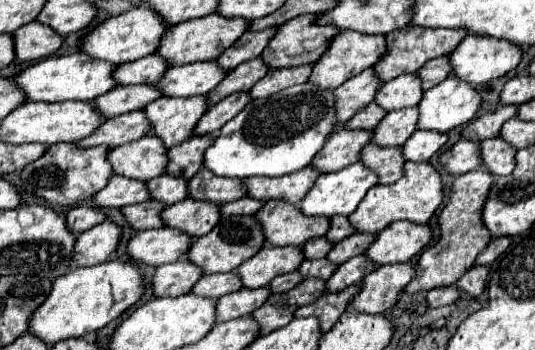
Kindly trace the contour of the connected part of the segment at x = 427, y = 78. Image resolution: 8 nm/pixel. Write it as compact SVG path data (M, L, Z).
M447 58L427 60L427 62L423 64L423 68L419 68L415 74L421 78L421 90L427 90L427 88L443 82L443 80L449 76Z

